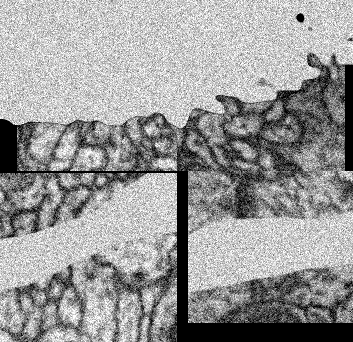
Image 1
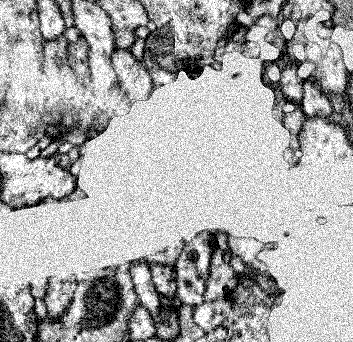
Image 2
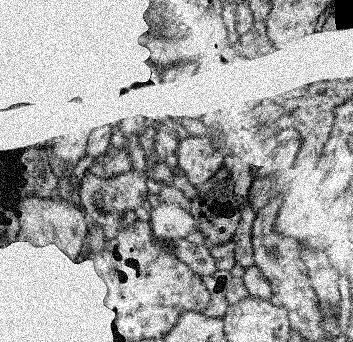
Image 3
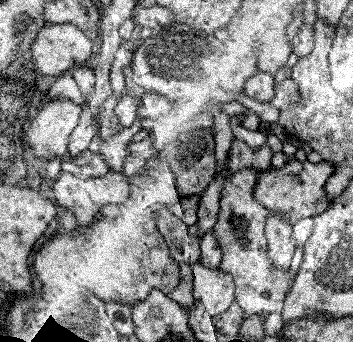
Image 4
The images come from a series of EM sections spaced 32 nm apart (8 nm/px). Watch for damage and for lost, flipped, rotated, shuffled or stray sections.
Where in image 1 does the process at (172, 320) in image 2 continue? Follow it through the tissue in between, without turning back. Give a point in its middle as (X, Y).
(49, 318)

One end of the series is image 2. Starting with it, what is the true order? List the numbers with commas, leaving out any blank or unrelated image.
2, 4, 3, 1

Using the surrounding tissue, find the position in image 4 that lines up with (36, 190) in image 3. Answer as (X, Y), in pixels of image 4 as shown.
(5, 180)

